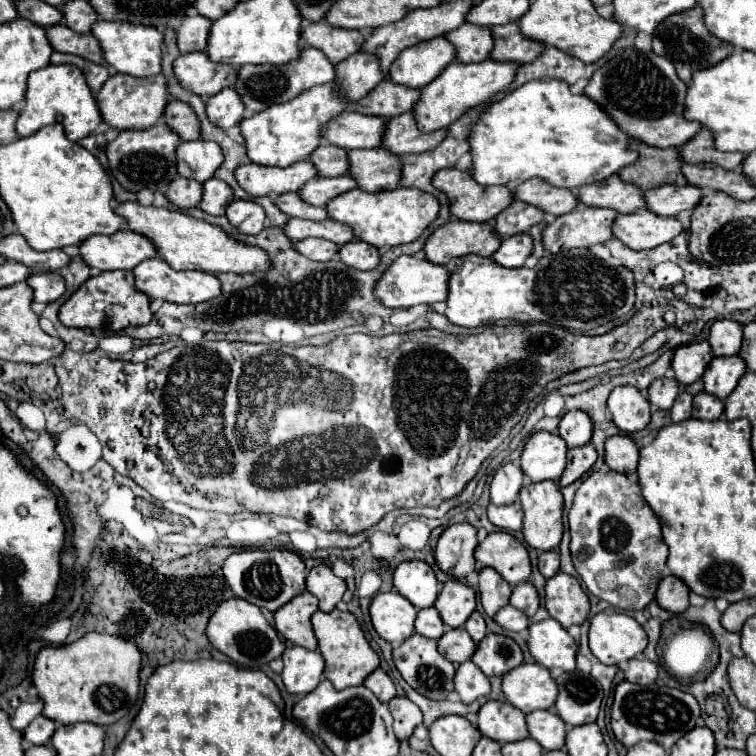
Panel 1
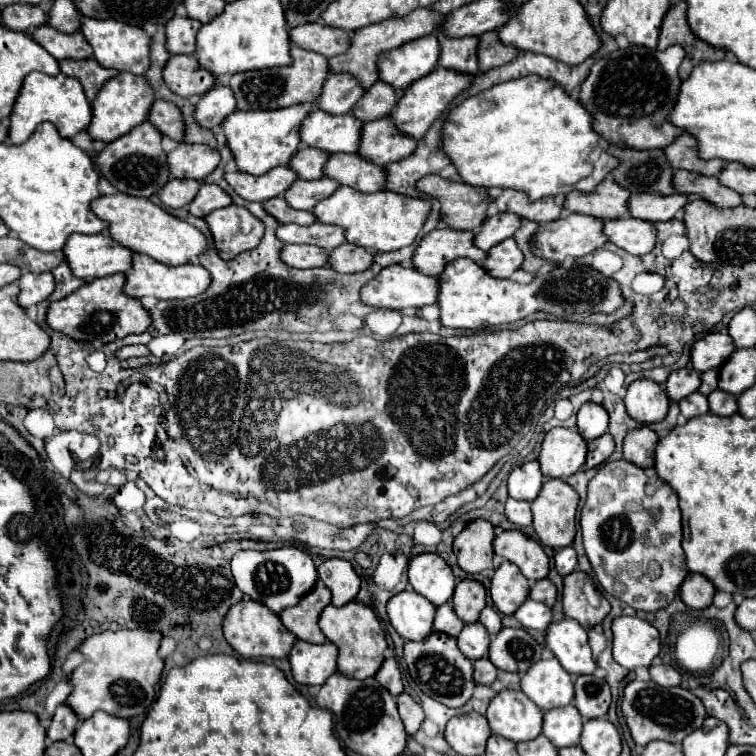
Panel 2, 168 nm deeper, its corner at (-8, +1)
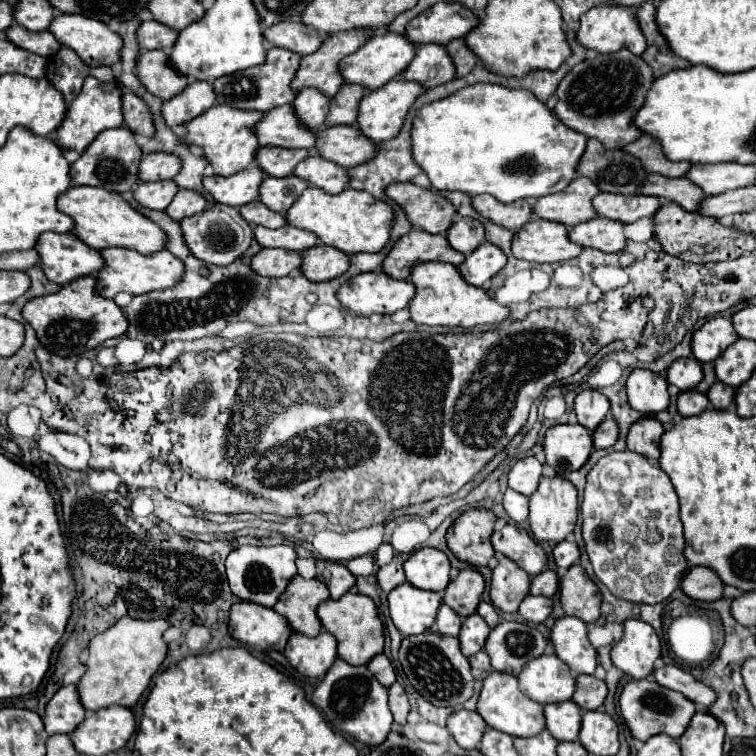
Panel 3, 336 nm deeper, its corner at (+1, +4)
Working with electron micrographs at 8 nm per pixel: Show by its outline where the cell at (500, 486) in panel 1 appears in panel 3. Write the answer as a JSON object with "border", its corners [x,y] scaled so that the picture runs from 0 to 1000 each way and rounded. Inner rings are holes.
{"border":[[[708,604],[687,607],[673,623],[673,644],[689,655],[702,657],[713,642],[718,615]]]}

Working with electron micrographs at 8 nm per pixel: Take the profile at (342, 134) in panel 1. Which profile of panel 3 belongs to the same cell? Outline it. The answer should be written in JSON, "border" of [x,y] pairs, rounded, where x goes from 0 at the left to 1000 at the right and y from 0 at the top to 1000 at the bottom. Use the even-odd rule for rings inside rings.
{"border":[[[385,139],[353,147],[351,155],[337,165],[337,179],[348,192],[382,194],[382,197],[390,194],[414,197],[419,184],[414,173],[406,173],[406,168],[396,168],[396,160],[390,157],[390,142]]]}

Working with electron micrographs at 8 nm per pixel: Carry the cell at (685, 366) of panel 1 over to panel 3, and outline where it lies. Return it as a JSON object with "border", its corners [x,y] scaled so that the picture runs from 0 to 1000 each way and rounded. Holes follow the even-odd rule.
{"border":[[[943,419],[917,440],[917,451],[914,451],[917,472],[925,480],[940,480],[972,451],[975,443],[970,438],[967,425],[959,419]]]}

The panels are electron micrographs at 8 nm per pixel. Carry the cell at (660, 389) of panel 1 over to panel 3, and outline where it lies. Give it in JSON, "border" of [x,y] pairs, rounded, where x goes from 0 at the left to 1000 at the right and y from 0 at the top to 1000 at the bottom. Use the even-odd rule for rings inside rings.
{"border":[[[919,472],[896,475],[896,478],[888,480],[888,485],[882,488],[882,507],[898,512],[898,517],[919,515],[927,501],[930,501],[927,480],[919,478]]]}

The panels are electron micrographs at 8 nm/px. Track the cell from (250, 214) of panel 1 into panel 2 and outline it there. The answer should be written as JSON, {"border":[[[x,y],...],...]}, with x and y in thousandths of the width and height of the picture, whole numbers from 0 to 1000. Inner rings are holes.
{"border":[[[304,270],[270,286],[270,294],[294,344],[310,344],[315,336],[339,328],[349,310],[349,296],[323,272]]]}

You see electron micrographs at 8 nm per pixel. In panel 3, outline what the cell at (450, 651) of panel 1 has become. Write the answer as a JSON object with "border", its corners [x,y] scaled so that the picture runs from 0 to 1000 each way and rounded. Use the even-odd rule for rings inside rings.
{"border":[[[626,811],[623,816],[618,816],[612,821],[612,829],[607,835],[607,851],[610,851],[610,861],[615,869],[623,869],[626,864],[636,861],[642,848],[644,848],[644,840],[647,840],[647,829],[644,824],[631,813]]]}

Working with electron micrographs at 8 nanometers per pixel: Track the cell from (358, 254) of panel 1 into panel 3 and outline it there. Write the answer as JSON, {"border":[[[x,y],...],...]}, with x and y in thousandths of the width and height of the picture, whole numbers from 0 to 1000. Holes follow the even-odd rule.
{"border":[[[417,324],[401,332],[401,361],[411,372],[433,372],[454,364],[464,351],[464,340],[443,327]]]}

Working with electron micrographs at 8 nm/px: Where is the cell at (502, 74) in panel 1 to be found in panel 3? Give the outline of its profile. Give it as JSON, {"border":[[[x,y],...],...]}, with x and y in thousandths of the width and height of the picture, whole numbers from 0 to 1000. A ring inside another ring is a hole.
{"border":[[[517,104],[512,112],[507,112],[504,118],[496,118],[491,120],[488,126],[480,128],[478,139],[475,139],[475,155],[472,155],[472,165],[475,171],[496,189],[504,189],[504,187],[512,187],[512,184],[520,184],[522,179],[528,179],[533,163],[536,163],[536,155],[544,144],[544,139],[552,134],[552,128],[557,128],[562,123],[560,112],[554,110],[546,110],[546,107],[538,107],[538,104]]]}

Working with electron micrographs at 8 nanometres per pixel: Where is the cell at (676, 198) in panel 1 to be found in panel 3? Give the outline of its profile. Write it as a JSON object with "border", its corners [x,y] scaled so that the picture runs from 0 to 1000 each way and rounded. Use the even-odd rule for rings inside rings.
{"border":[[[792,255],[784,263],[784,274],[792,284],[824,295],[837,295],[848,287],[864,287],[869,274],[874,274],[874,266],[858,258],[808,258],[808,255]]]}

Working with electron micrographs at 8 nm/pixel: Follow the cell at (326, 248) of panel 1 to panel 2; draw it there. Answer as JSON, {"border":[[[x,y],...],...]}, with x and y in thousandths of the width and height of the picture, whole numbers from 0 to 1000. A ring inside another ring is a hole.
{"border":[[[381,323],[370,333],[370,344],[384,354],[421,354],[431,349],[434,336],[421,325]]]}

